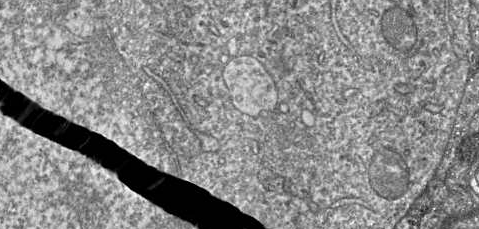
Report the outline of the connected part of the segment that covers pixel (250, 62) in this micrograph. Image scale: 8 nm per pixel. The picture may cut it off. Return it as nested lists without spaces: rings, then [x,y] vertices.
[[[250,55],[229,60],[223,79],[232,103],[241,113],[260,116],[276,107],[278,90],[261,62]]]

